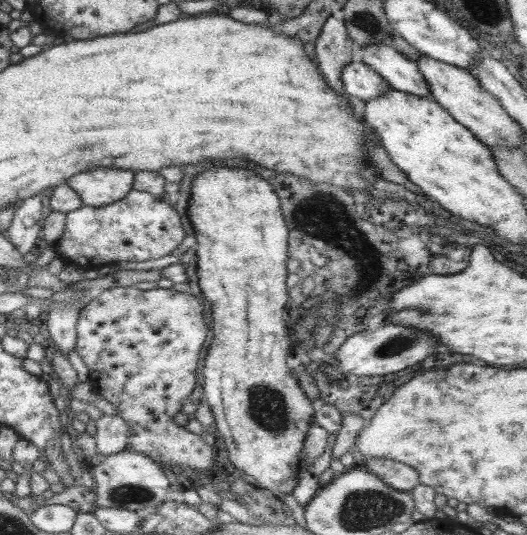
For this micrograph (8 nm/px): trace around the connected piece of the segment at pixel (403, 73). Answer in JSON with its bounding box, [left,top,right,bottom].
[361,42,433,98]

